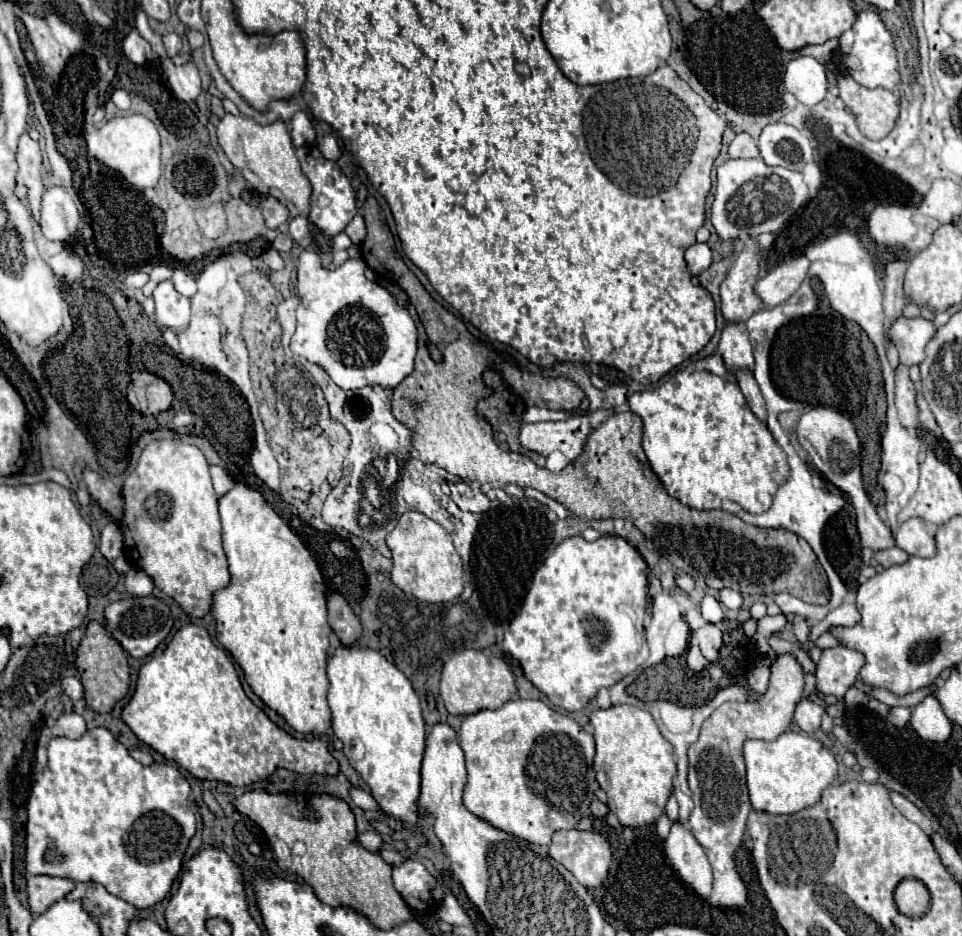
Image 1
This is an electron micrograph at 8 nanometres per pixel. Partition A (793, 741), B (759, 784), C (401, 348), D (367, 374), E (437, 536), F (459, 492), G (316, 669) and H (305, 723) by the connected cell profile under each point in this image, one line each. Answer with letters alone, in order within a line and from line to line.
A B
C D
E
F
G H

